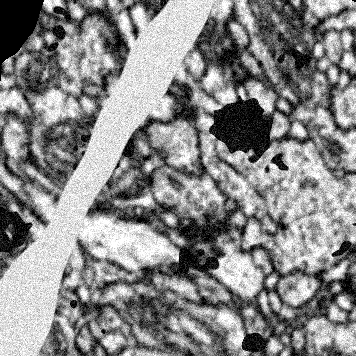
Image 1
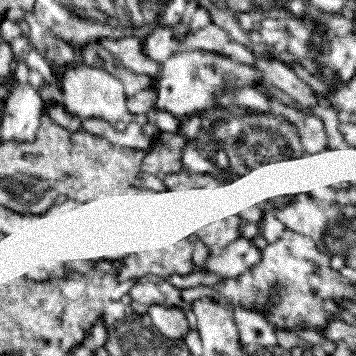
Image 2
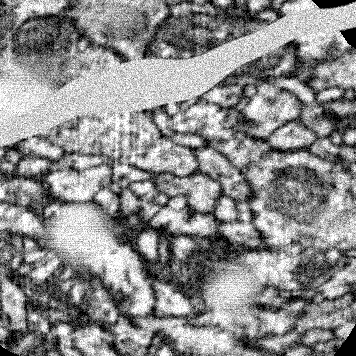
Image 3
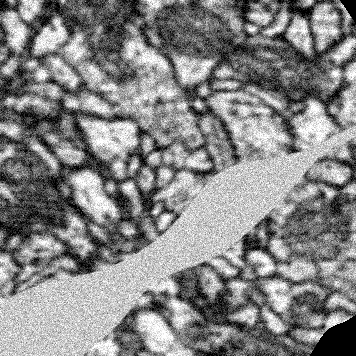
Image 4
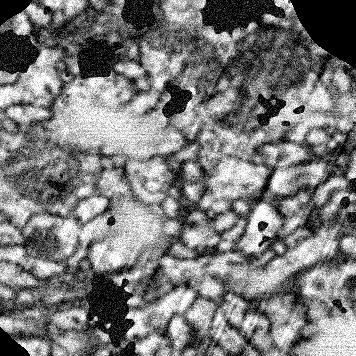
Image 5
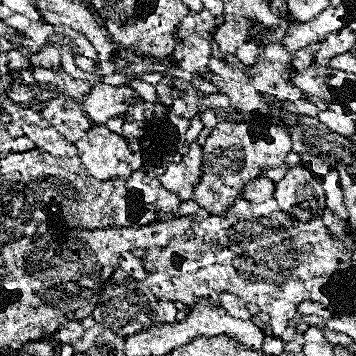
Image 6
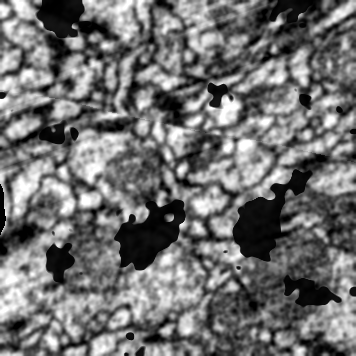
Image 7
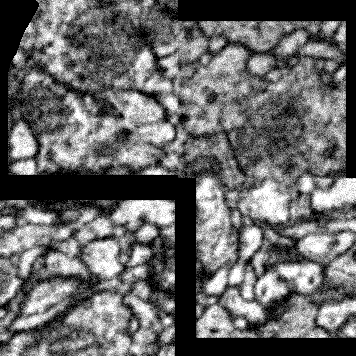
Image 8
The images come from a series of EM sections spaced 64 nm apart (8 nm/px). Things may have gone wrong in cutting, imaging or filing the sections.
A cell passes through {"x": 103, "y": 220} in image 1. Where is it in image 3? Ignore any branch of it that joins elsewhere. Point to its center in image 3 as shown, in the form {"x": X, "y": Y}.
{"x": 125, "y": 273}

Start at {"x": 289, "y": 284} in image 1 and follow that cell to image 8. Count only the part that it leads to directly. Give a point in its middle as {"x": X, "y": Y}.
{"x": 22, "y": 144}

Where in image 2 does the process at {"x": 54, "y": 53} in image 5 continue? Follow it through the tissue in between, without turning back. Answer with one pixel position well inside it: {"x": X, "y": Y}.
{"x": 221, "y": 347}

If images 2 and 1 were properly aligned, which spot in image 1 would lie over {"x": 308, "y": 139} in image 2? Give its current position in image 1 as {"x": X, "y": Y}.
{"x": 28, "y": 143}

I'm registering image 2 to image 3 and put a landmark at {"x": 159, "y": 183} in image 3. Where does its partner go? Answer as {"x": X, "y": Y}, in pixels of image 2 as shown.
{"x": 160, "y": 181}

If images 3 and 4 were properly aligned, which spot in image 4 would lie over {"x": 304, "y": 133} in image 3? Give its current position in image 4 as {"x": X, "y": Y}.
{"x": 337, "y": 178}

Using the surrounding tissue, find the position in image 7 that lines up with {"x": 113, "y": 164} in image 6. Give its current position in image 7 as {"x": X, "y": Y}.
{"x": 239, "y": 173}

